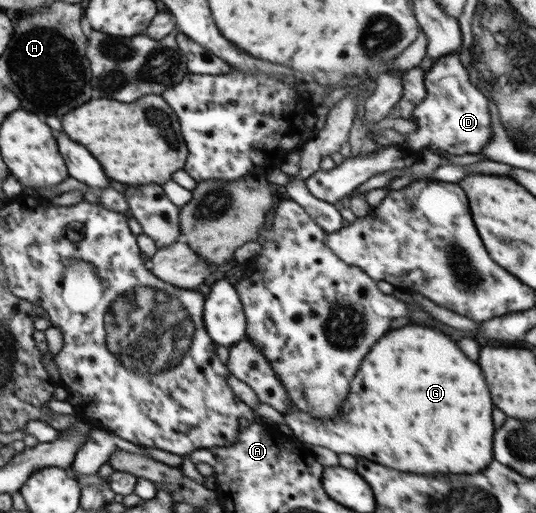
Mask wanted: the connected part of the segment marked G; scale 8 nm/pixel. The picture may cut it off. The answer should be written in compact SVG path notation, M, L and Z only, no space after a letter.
M402 326L398 330L392 330L388 334L384 334L374 346L372 350L368 352L368 356L364 358L363 363L356 376L352 379L350 384L350 392L344 400L344 405L341 411L332 416L329 420L323 420L322 418L316 418L312 414L302 412L296 407L288 409L283 414L286 424L291 428L293 434L300 441L304 443L313 444L316 446L325 446L332 450L332 452L348 453L352 456L364 456L372 462L378 462L378 464L384 464L384 466L390 466L390 468L396 468L396 470L402 470L402 472L414 472L414 474L432 474L432 472L456 472L456 474L474 474L474 472L480 472L484 470L490 460L492 460L492 436L494 436L494 426L492 426L492 400L490 400L490 390L488 390L488 384L484 380L484 374L480 370L480 366L472 360L466 358L466 354L456 346L454 340L450 340L446 334L438 334L430 328L424 328L424 326Z

